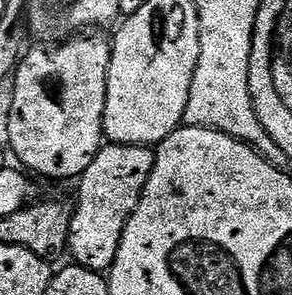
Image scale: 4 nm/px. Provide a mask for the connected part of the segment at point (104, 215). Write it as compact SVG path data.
M106 142L101 151L87 165L87 169L81 174L77 187L77 203L73 207L73 216L71 217L71 229L69 230L69 250L68 258L76 266L85 267L89 271L98 273L108 272L113 266L119 241L123 237L123 229L135 213L135 205L139 205L139 197L147 185L147 177L151 177L151 169L155 169L157 156L152 146L140 147L139 145L123 145L122 143Z

